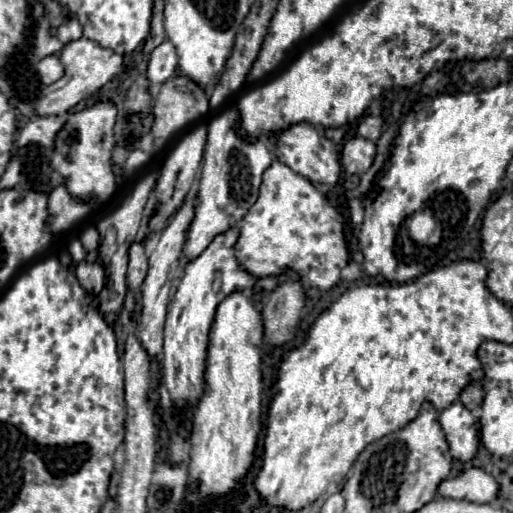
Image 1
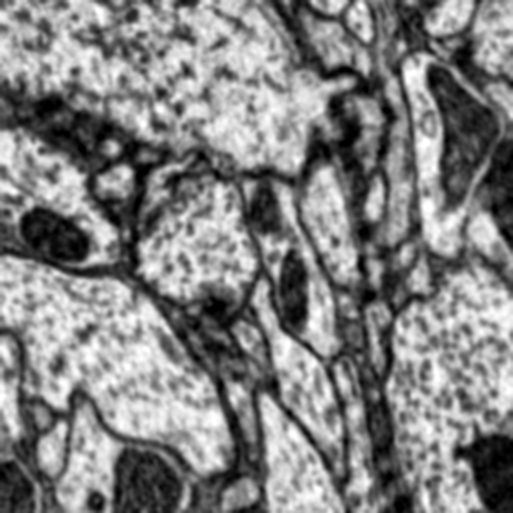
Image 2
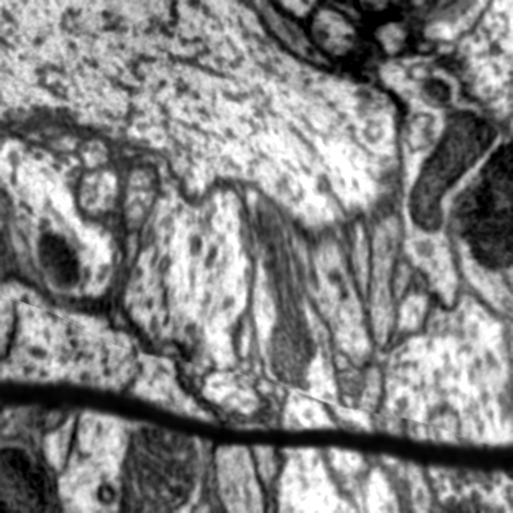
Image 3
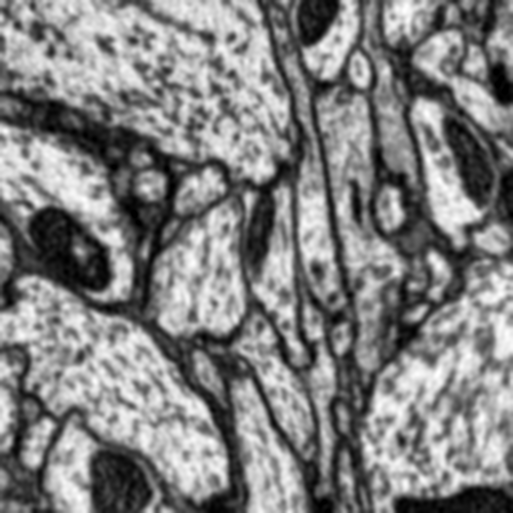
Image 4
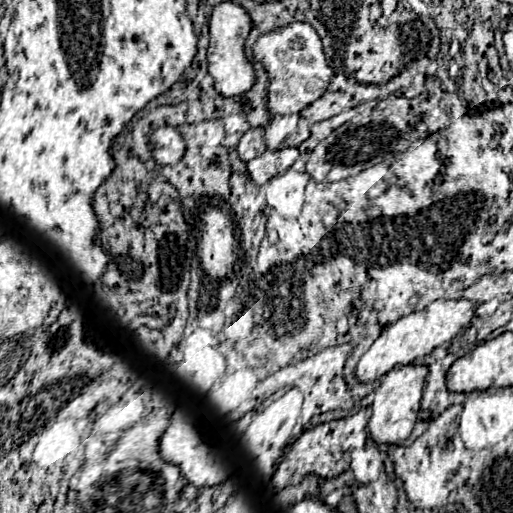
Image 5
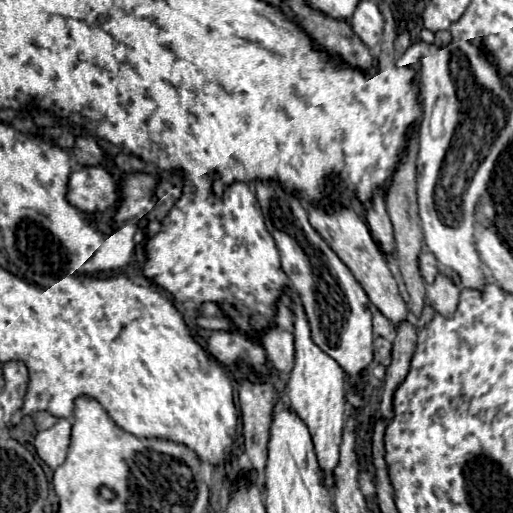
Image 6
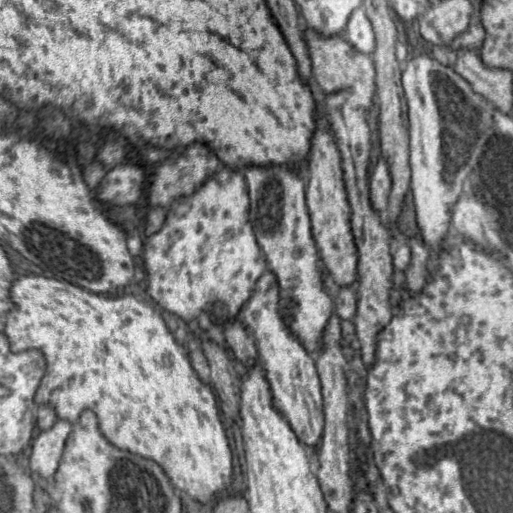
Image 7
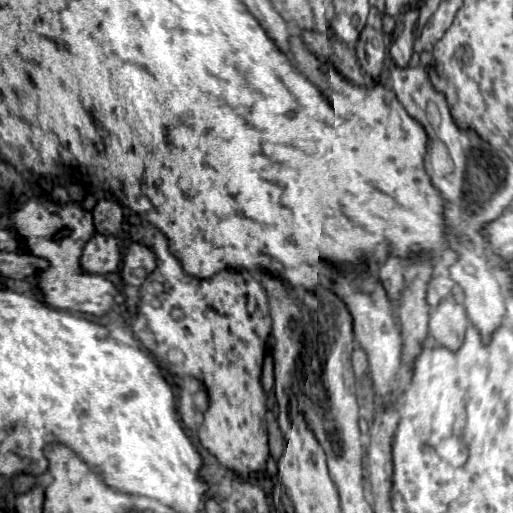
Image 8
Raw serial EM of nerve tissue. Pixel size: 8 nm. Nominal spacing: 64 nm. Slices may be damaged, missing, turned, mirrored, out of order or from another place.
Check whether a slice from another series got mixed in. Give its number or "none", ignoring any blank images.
5

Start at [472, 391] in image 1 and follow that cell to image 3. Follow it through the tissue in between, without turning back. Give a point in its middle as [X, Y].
[53, 417]

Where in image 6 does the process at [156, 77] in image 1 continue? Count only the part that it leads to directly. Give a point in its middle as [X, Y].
[369, 23]

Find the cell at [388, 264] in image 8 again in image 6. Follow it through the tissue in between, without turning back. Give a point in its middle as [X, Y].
[380, 226]

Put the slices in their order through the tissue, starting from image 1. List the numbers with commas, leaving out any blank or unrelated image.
1, 4, 7, 2, 6, 3, 8

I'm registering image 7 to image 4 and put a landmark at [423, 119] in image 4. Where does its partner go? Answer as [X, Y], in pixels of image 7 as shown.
[420, 85]

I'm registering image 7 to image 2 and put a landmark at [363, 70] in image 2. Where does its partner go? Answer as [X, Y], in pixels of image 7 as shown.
[363, 75]

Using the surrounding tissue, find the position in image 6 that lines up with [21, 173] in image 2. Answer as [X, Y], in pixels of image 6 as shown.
[6, 169]

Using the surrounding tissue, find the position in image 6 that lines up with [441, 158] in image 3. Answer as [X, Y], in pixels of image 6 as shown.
[458, 149]

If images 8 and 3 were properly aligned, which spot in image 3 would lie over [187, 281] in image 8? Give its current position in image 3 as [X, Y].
[181, 210]

